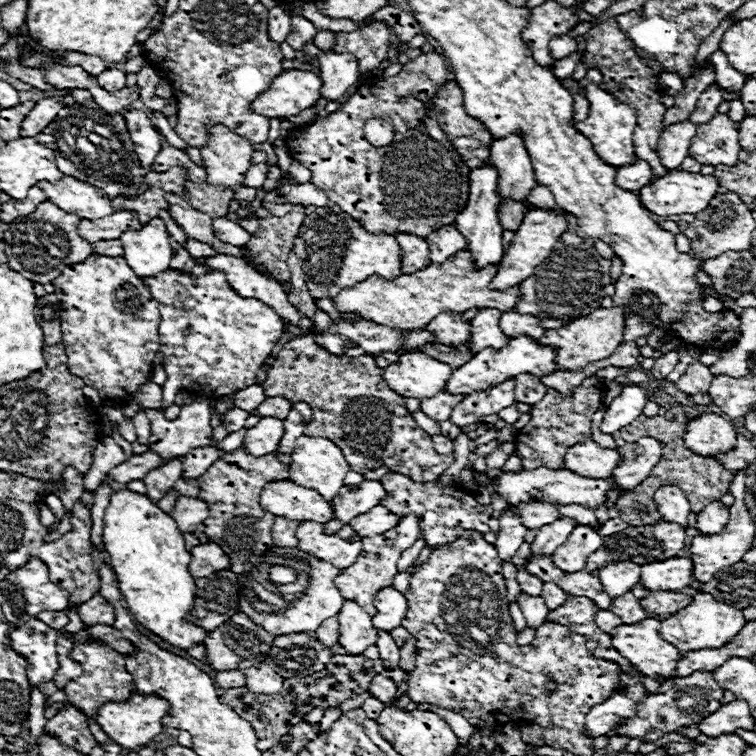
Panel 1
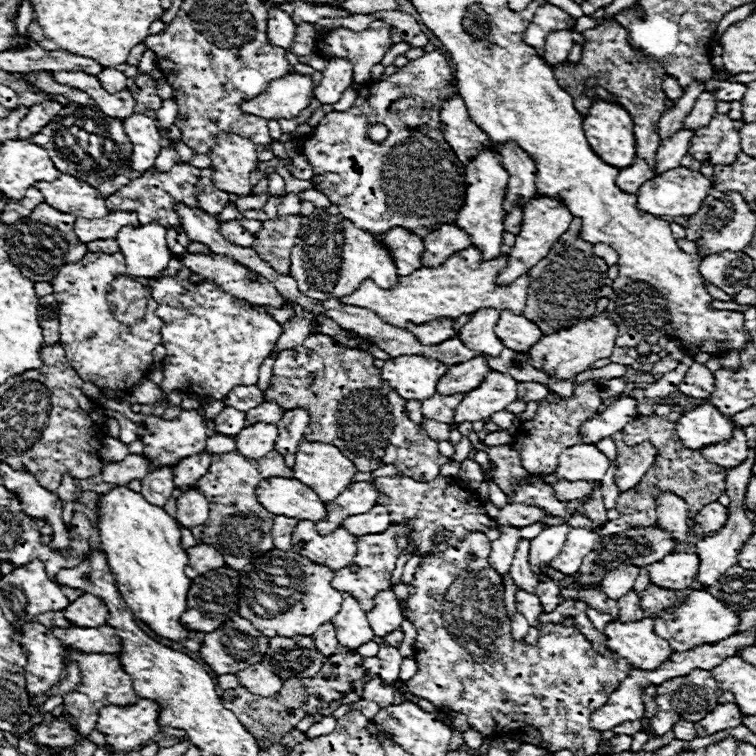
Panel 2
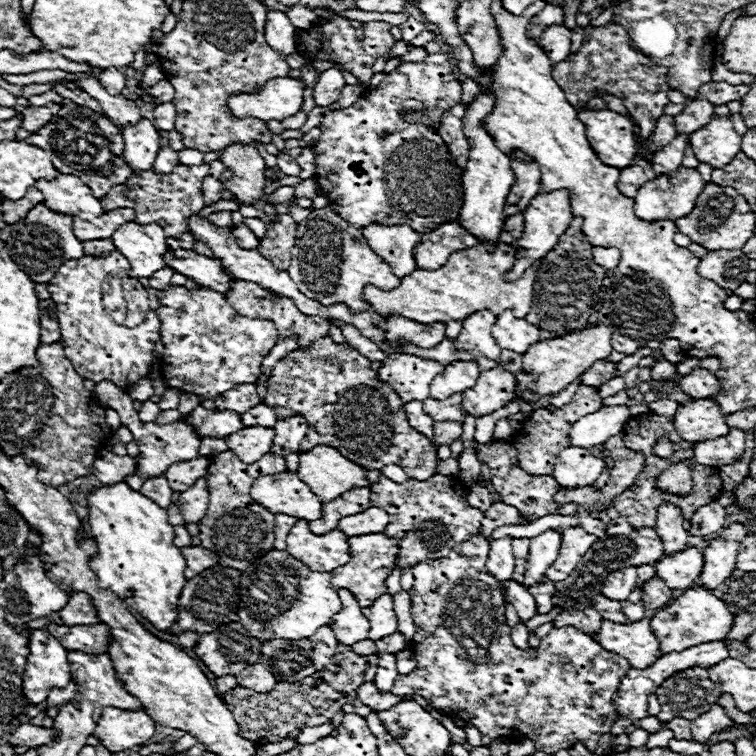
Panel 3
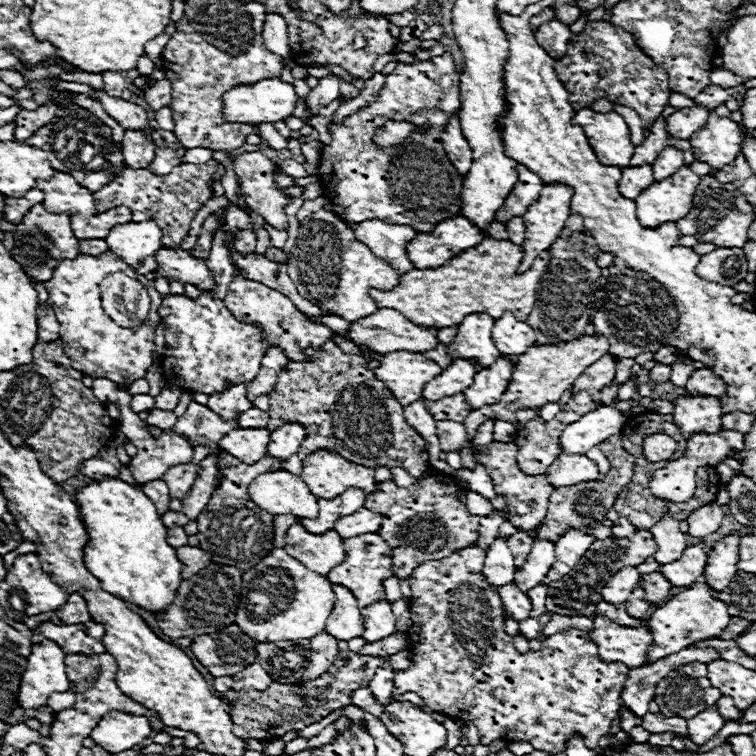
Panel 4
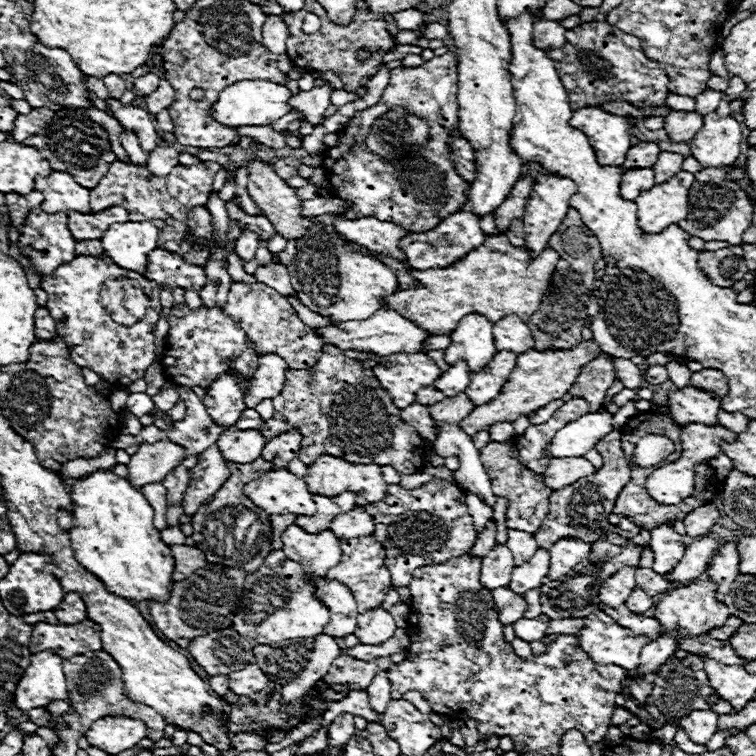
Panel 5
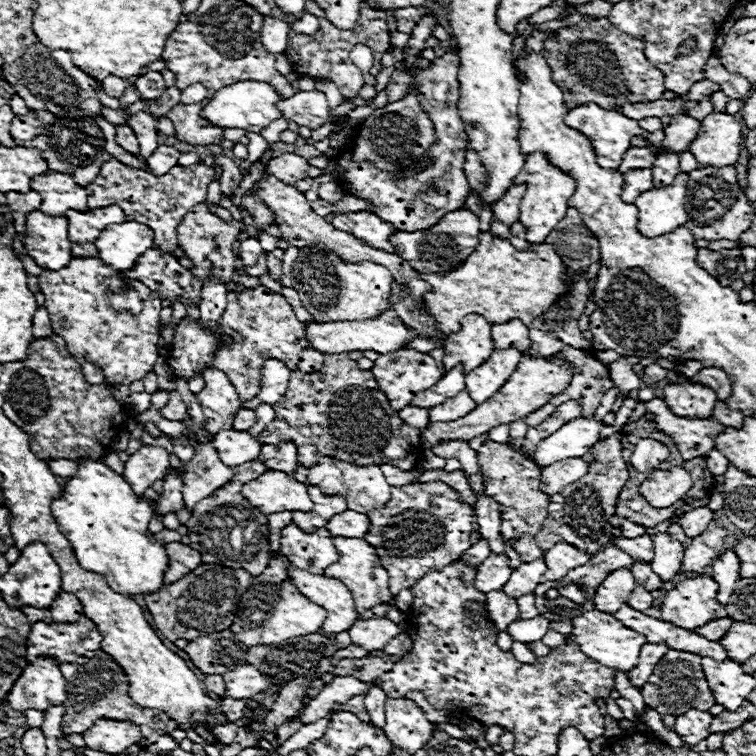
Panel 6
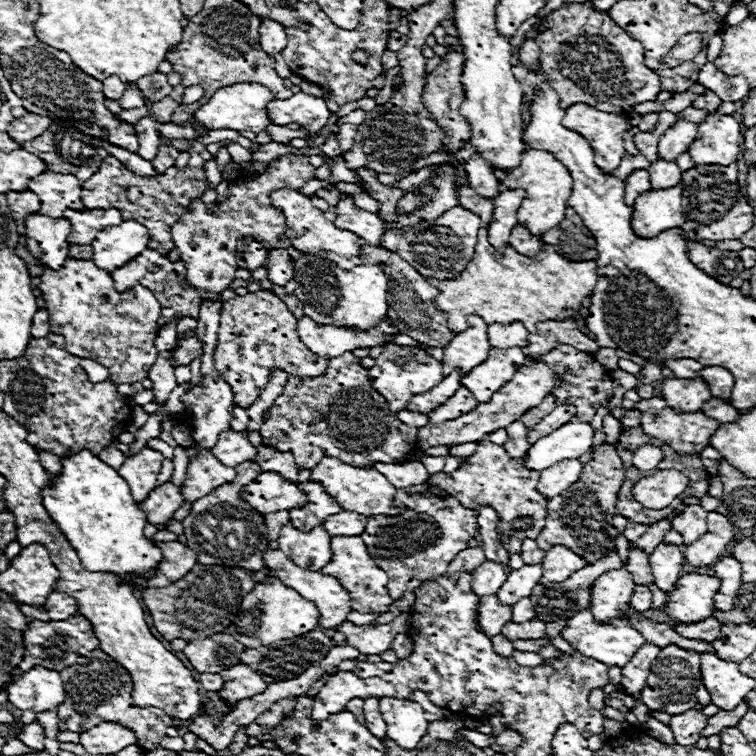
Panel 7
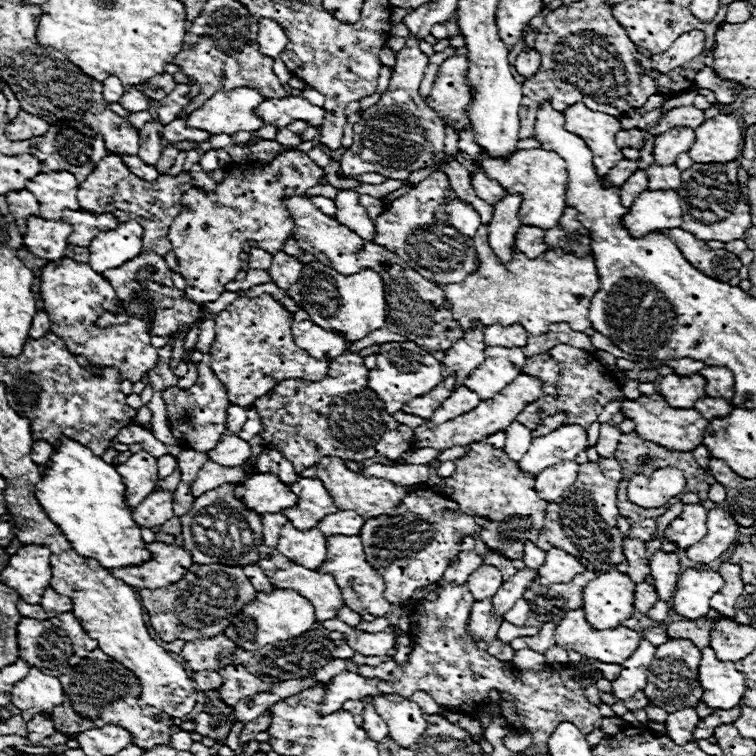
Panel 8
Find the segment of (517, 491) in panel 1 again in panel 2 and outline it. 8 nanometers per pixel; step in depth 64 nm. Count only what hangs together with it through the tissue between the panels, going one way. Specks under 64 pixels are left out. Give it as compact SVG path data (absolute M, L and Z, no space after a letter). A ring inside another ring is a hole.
M536 474L536 476L542 476L548 484L552 484L556 498L560 502L582 498L586 494L592 494L594 488L596 488L594 482L564 482L564 480L558 480L554 474Z

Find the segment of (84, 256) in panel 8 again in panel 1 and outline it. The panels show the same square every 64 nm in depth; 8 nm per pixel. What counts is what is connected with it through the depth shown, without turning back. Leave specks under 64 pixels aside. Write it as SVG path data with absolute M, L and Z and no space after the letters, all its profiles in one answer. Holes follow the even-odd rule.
M100 240L100 244L92 244L94 254L104 254L104 256L122 256L124 248L120 240Z

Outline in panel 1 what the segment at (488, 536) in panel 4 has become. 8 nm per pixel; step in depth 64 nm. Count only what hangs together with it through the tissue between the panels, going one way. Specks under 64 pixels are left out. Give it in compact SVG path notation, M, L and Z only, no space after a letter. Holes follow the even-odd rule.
M544 502L518 504L514 506L514 512L520 516L520 522L524 522L526 528L540 528L544 524L558 520L558 510L552 504L544 504Z

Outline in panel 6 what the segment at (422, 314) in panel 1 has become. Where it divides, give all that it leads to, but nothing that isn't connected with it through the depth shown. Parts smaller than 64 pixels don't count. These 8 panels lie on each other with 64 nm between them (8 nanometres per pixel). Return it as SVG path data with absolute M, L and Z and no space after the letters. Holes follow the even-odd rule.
M490 232L480 234L480 246L466 264L448 274L422 274L432 286L424 302L428 310L436 316L438 328L444 334L460 330L460 320L466 314L480 314L490 324L502 324L512 318L522 320L526 326L536 320L536 316L548 312L548 308L572 288L570 274L562 264L554 246L542 244L536 250L516 250L508 240L494 240Z

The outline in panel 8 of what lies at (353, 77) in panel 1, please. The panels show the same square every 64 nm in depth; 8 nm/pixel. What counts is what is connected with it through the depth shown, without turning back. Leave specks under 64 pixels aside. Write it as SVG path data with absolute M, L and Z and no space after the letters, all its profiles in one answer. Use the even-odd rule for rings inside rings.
M288 96L288 98L268 98L256 108L256 116L264 120L264 124L274 128L284 128L294 120L306 120L312 126L320 126L324 122L326 110L320 106L312 106L302 96Z

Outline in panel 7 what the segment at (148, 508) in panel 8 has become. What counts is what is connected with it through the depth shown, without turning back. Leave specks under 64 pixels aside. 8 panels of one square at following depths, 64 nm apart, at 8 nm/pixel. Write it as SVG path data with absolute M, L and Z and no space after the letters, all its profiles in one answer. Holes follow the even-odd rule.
M166 482L158 486L144 502L140 502L140 508L144 508L148 516L148 524L164 524L168 522L174 512L182 506L182 494L180 488L172 482Z

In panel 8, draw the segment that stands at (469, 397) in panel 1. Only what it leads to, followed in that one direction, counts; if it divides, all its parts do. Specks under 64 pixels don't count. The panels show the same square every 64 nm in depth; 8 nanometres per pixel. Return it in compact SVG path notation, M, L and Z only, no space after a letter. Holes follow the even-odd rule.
M488 346L484 352L486 360L468 380L464 382L466 388L474 390L480 400L492 398L500 388L506 388L520 372L526 362L522 348L496 348Z

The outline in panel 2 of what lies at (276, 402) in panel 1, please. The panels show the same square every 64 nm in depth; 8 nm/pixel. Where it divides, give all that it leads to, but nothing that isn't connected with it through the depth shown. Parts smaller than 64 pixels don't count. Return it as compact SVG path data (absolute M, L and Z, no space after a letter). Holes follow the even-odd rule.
M264 402L264 404L258 404L256 408L252 408L252 410L246 412L246 422L248 422L248 424L256 424L256 422L278 424L282 416L284 416L284 412L282 412L276 404Z

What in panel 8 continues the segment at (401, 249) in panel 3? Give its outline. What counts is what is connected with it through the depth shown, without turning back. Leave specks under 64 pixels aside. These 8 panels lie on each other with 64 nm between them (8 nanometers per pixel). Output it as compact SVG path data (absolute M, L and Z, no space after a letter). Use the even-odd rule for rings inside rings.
M338 190L336 194L336 220L346 228L352 228L364 240L374 240L374 220L368 218L366 210L358 204L358 192L354 190Z

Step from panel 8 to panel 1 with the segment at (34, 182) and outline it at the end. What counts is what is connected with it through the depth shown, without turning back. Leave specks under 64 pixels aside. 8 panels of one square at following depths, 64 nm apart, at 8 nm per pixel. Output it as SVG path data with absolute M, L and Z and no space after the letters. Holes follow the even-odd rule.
M64 176L54 184L42 180L38 186L44 190L46 198L52 200L58 208L62 208L64 212L72 212L80 218L98 220L114 212L110 206L110 198L104 194L104 190L88 182L80 182L72 176Z

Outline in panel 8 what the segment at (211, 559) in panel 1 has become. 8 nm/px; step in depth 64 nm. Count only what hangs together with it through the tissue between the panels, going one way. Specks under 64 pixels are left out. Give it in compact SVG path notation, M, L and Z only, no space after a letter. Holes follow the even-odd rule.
M150 542L146 548L152 552L152 560L148 560L148 564L140 564L136 568L116 568L110 572L128 586L154 590L178 582L192 566L192 556L182 546Z

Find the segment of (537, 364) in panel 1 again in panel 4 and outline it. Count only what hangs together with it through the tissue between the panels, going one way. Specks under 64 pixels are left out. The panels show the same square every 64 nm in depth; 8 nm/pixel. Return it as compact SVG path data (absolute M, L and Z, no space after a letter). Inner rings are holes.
M454 360L436 380L424 386L424 400L440 400L444 396L454 396L472 386L476 368L468 360Z

